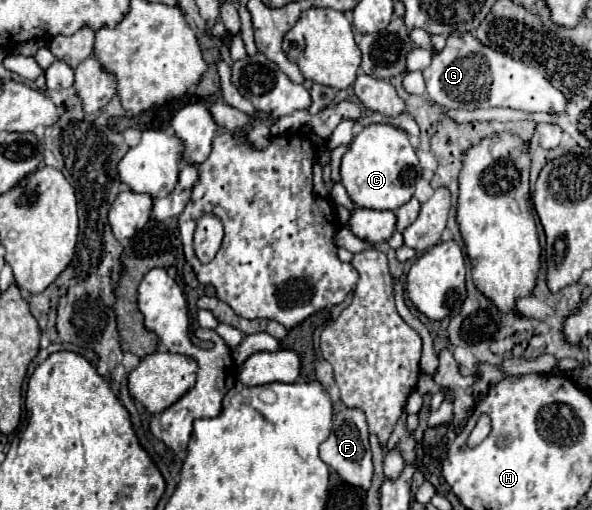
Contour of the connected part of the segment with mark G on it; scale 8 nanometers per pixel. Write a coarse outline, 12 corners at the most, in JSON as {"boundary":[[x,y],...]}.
{"boundary":[[472,34],[424,70],[444,108],[564,114],[568,98]]}

